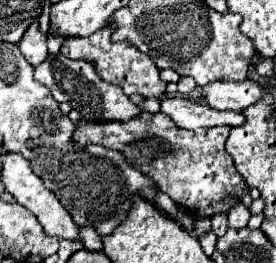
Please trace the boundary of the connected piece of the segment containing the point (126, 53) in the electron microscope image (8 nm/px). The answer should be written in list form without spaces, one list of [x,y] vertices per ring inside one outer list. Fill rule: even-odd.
[[[109,24],[109,26],[103,26],[101,30],[97,30],[91,36],[85,36],[85,38],[77,38],[77,36],[65,38],[63,46],[61,46],[61,54],[65,54],[67,58],[73,58],[73,60],[91,62],[95,66],[97,74],[105,82],[121,86],[127,96],[141,94],[145,98],[155,98],[155,96],[163,94],[165,92],[165,82],[159,78],[159,68],[155,66],[155,62],[151,62],[151,58],[147,54],[139,52],[129,42],[113,42],[111,40],[113,30],[115,30],[115,26]]]

